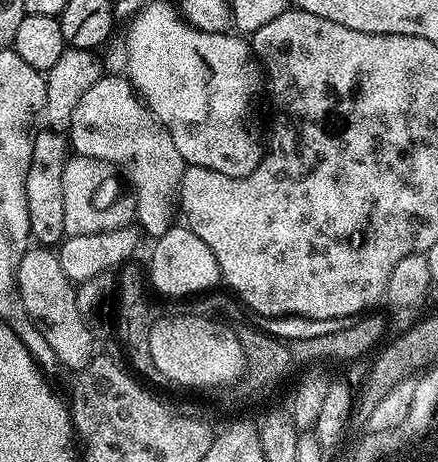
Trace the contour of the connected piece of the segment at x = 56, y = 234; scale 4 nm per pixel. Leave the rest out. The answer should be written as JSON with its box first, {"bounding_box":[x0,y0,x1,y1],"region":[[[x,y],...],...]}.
{"bounding_box":[25,130,69,245],"region":[[[36,130],[33,135],[33,157],[29,161],[29,173],[25,177],[25,197],[29,201],[29,225],[31,238],[39,245],[55,245],[65,235],[65,189],[61,177],[65,177],[65,165],[69,158],[69,139],[66,134]]]}

